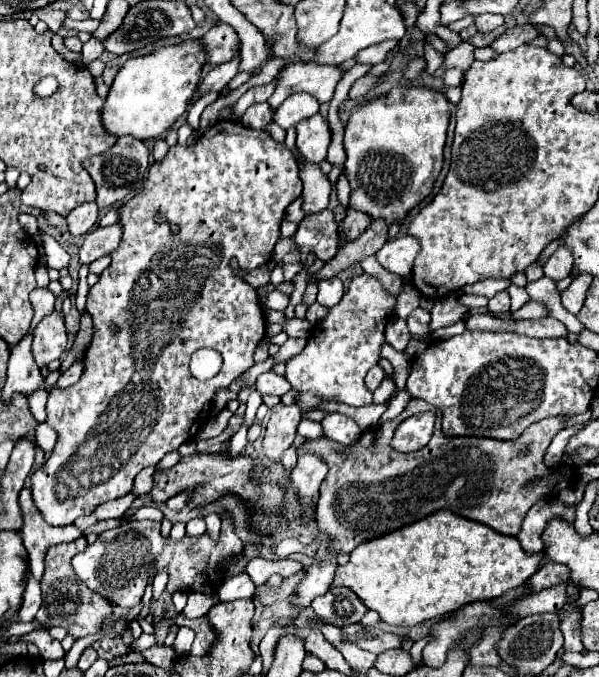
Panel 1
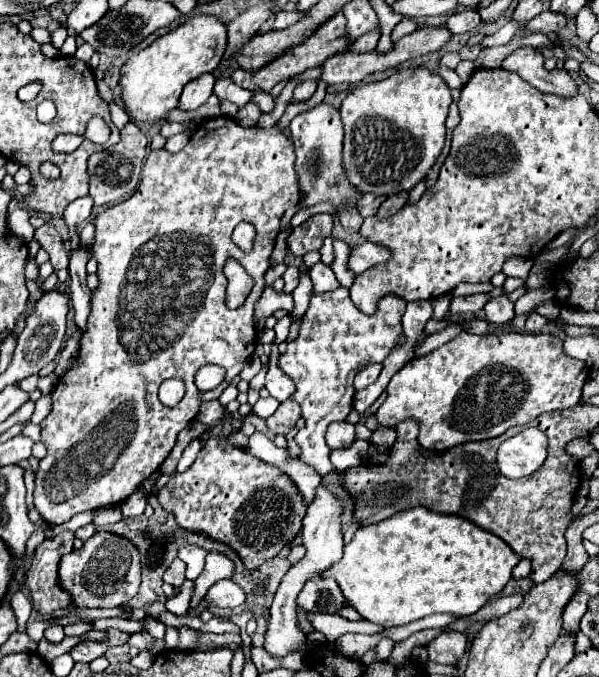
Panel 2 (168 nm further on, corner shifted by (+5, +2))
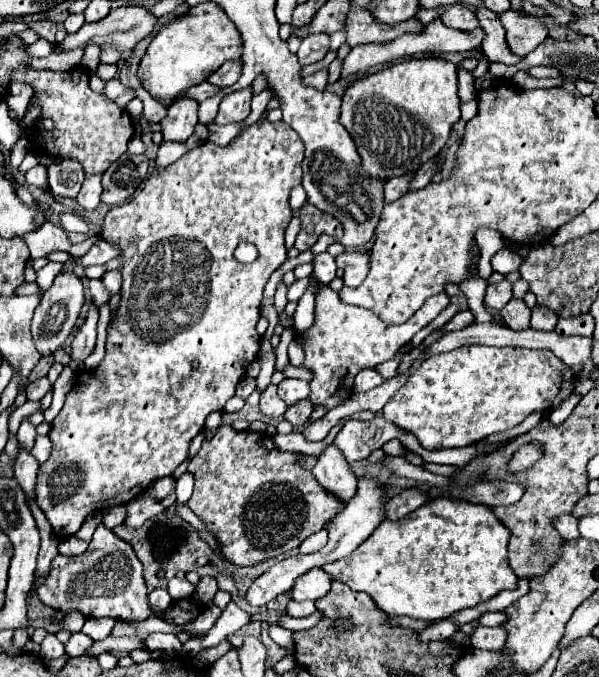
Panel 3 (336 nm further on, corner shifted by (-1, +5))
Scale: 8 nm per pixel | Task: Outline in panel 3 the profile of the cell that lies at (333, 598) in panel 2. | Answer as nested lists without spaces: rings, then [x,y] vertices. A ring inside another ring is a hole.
[[[321,568],[309,570],[307,574],[303,574],[295,580],[295,586],[291,590],[291,598],[297,602],[303,602],[303,600],[317,602],[319,598],[329,594],[331,582],[333,582],[333,578],[325,570],[321,570]]]

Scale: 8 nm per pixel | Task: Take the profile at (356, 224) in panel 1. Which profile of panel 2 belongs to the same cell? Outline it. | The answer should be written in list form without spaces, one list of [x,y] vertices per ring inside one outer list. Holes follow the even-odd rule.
[[[365,195],[361,197],[361,205],[359,205],[359,213],[363,217],[369,217],[369,215],[375,215],[377,209],[381,207],[381,203],[385,201],[387,197],[375,197],[375,195]]]

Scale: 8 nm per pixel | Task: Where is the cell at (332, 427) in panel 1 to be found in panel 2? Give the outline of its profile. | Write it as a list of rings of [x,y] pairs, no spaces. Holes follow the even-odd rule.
[[[335,421],[333,425],[329,425],[325,439],[327,439],[329,449],[345,449],[357,439],[355,427],[347,421]]]

